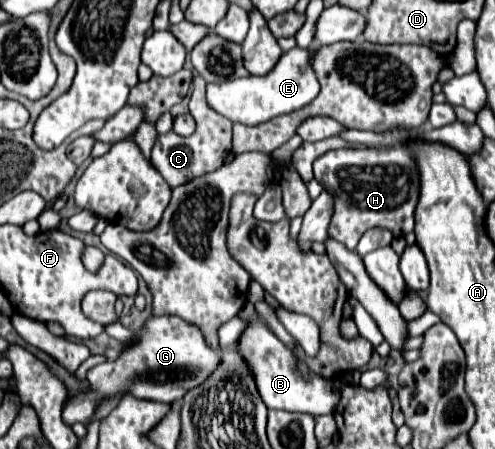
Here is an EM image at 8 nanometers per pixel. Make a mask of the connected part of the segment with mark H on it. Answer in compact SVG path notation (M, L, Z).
M401 148L393 150L329 150L313 162L315 178L335 198L335 212L329 224L329 236L349 250L355 250L365 230L381 226L393 232L393 236L405 236L413 232L413 208L417 204L417 168L409 152Z

